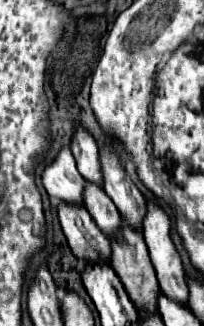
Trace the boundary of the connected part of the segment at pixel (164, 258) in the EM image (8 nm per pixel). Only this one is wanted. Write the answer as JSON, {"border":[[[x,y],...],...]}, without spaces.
{"border":[[[148,204],[144,218],[144,240],[162,294],[182,306],[188,306],[186,274],[182,270],[182,260],[170,240],[170,218],[156,204]]]}

